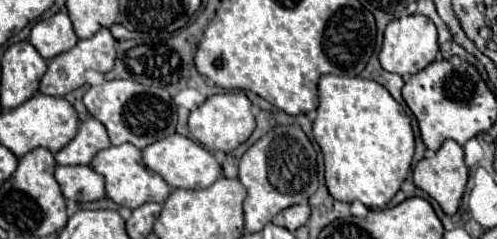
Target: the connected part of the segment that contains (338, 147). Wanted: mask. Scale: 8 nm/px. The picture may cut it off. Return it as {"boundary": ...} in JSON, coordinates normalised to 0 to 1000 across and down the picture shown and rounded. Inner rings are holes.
{"boundary":[[[646,318],[630,573],[650,640],[654,774],[666,824],[690,849],[726,841],[742,874],[775,866],[807,791],[835,632],[827,498],[815,456],[771,356],[722,318]]]}

